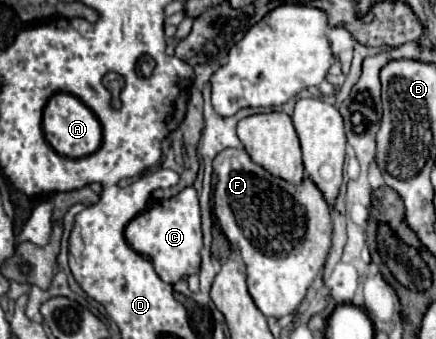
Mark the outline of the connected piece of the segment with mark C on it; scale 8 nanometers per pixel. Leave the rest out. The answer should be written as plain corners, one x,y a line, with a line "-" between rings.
195,187
183,189
179,195
171,199
161,199
147,211
139,213
125,227
125,239
137,253
151,259
157,275
165,283
177,283
183,277
199,273
203,233
201,233
199,193
195,191

